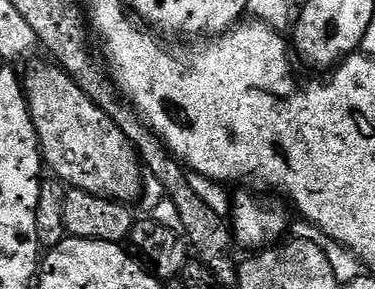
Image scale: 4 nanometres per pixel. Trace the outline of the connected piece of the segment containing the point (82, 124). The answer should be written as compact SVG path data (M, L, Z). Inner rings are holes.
M52 65L52 67L42 67L34 75L34 80L28 83L28 102L30 104L30 115L34 118L34 128L38 131L38 140L42 144L44 163L50 167L55 176L62 183L69 185L73 190L83 191L99 195L105 199L114 199L118 203L127 205L141 200L144 194L144 168L142 161L138 157L138 151L120 133L120 125L104 113L86 94L84 89L67 73L62 67Z

